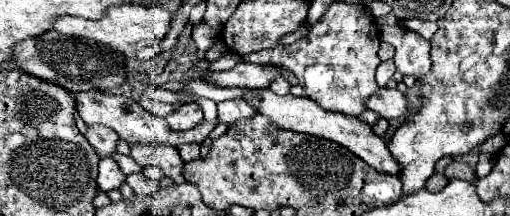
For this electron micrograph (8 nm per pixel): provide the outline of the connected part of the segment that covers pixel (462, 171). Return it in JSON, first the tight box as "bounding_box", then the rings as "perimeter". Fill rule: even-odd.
{"bounding_box":[445,161,477,181],"perimeter":[[[453,161],[447,169],[445,169],[445,177],[449,179],[465,179],[465,181],[477,181],[477,175],[475,175],[475,169],[467,163],[461,163],[461,161]]]}

